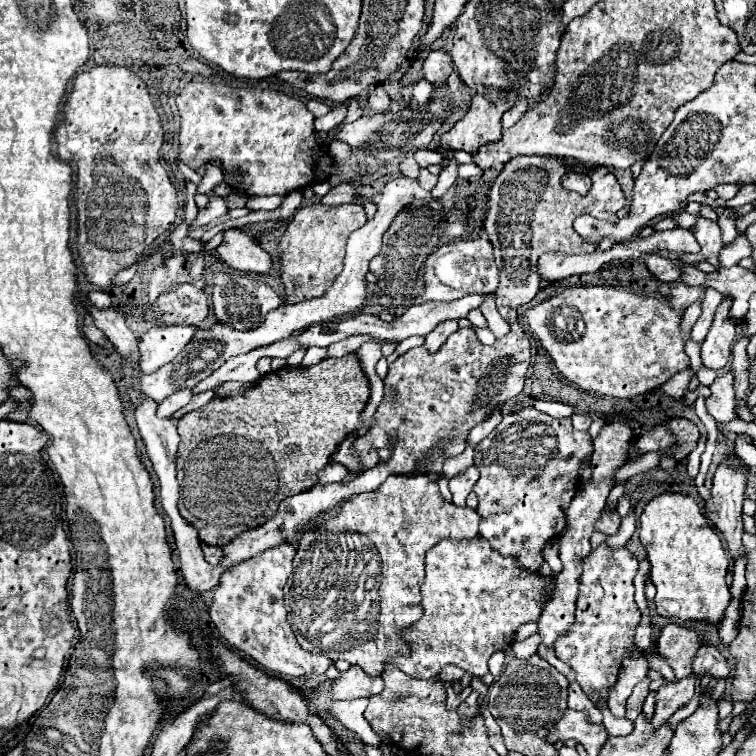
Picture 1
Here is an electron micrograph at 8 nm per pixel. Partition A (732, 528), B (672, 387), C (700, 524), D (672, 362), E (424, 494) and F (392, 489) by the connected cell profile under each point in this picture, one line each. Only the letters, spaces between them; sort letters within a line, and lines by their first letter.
A
B
C
D
E F

